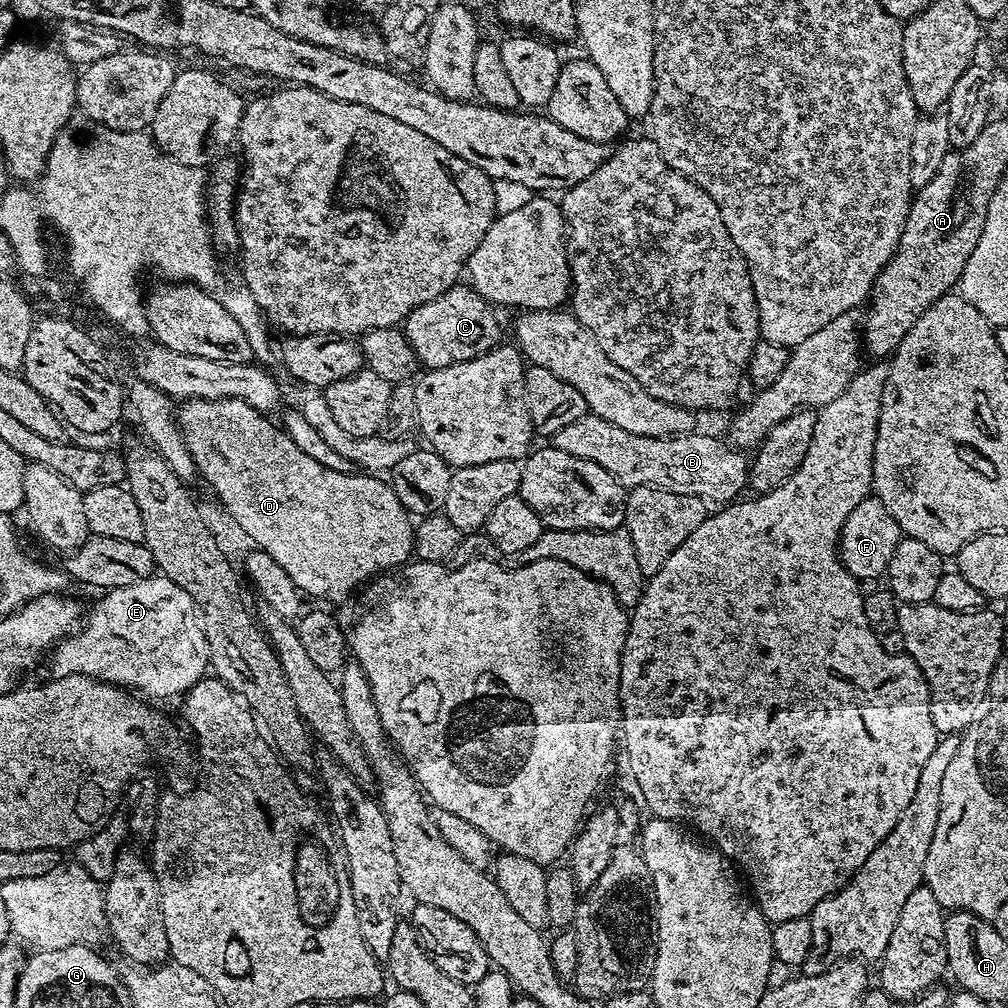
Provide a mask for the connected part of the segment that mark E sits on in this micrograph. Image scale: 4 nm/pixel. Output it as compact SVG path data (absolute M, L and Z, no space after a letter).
M154 574L142 582L134 582L134 586L109 588L101 596L104 597L89 612L87 609L79 627L51 649L53 677L92 676L145 697L153 696L148 697L153 701L164 700L167 696L183 697L199 680L205 679L210 668L206 634L196 604L182 586L170 582L170 578Z

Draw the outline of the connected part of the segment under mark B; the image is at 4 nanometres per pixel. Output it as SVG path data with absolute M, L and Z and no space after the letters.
M586 414L578 418L578 422L570 422L570 426L562 426L562 430L558 430L555 434L554 446L558 450L564 450L566 454L572 454L574 458L584 458L602 466L602 470L609 472L625 490L661 488L664 492L699 496L705 502L711 502L713 505L716 503L716 506L724 506L735 501L741 495L739 492L748 488L749 457L743 451L735 450L727 443L724 445L722 441L715 440L712 436L696 435L646 438L638 434L629 434L626 430L618 430L618 426L610 422Z

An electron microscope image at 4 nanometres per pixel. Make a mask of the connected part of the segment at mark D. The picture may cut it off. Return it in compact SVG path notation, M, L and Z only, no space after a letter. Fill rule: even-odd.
M185 400L178 408L178 423L184 434L184 444L190 450L190 454L196 463L196 471L199 479L205 480L212 487L214 495L220 499L220 504L232 515L232 520L253 540L255 547L261 552L270 554L290 579L294 586L305 597L317 596L320 600L344 600L352 591L368 583L369 580L391 570L400 567L401 564L409 563L412 551L412 533L414 531L414 520L408 511L398 502L398 494L394 494L391 483L384 484L379 475L357 474L352 472L339 472L336 468L323 468L308 452L303 452L286 433L271 424L269 417L260 413L248 404L240 401L212 401L212 400Z

